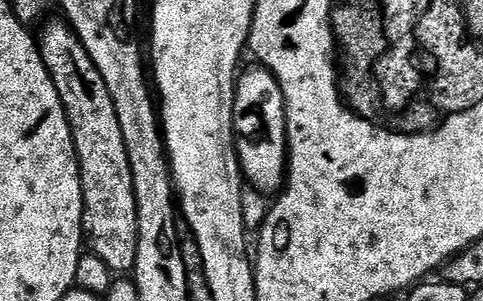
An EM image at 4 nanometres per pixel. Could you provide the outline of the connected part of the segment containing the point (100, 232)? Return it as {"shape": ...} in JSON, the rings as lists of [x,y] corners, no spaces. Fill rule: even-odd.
{"shape":[[[49,19],[43,25],[44,33],[39,33],[38,43],[72,127],[76,161],[80,164],[86,244],[89,249],[92,247],[93,254],[97,256],[95,259],[109,273],[131,273],[136,267],[140,237],[132,154],[124,141],[114,98],[110,98],[110,86],[106,86],[98,66],[94,66],[72,25],[67,19],[59,19]]]}

